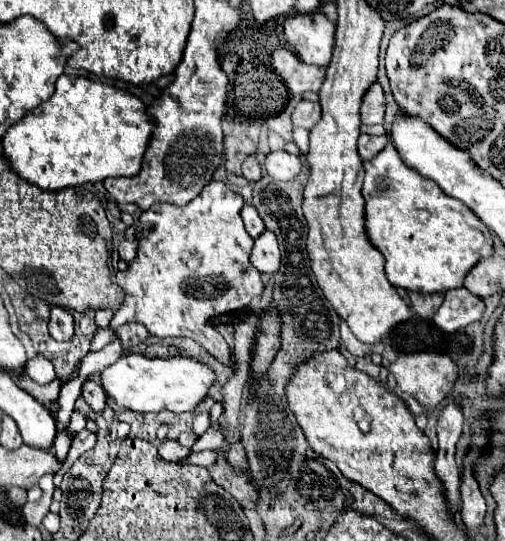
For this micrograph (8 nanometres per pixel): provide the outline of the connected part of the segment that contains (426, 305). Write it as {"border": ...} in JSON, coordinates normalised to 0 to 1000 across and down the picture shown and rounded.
{"border":[[[810,542],[814,553],[814,571],[838,586],[838,590],[857,590],[861,575],[873,567],[877,560],[877,542],[869,545],[838,545],[838,542]]]}

